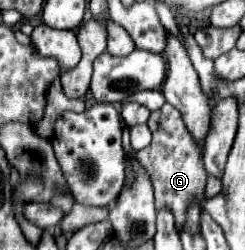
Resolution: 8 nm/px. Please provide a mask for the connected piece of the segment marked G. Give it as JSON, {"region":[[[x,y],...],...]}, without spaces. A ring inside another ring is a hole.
{"region":[[[164,103],[162,109],[150,113],[148,127],[154,139],[146,149],[136,151],[136,161],[142,169],[146,169],[154,185],[156,209],[170,209],[176,219],[176,231],[182,233],[186,225],[186,207],[190,207],[190,203],[198,203],[202,209],[206,203],[208,175],[206,167],[202,165],[202,143],[190,137],[190,131],[182,121],[182,113],[178,113],[178,109],[174,109],[170,103]]]}

